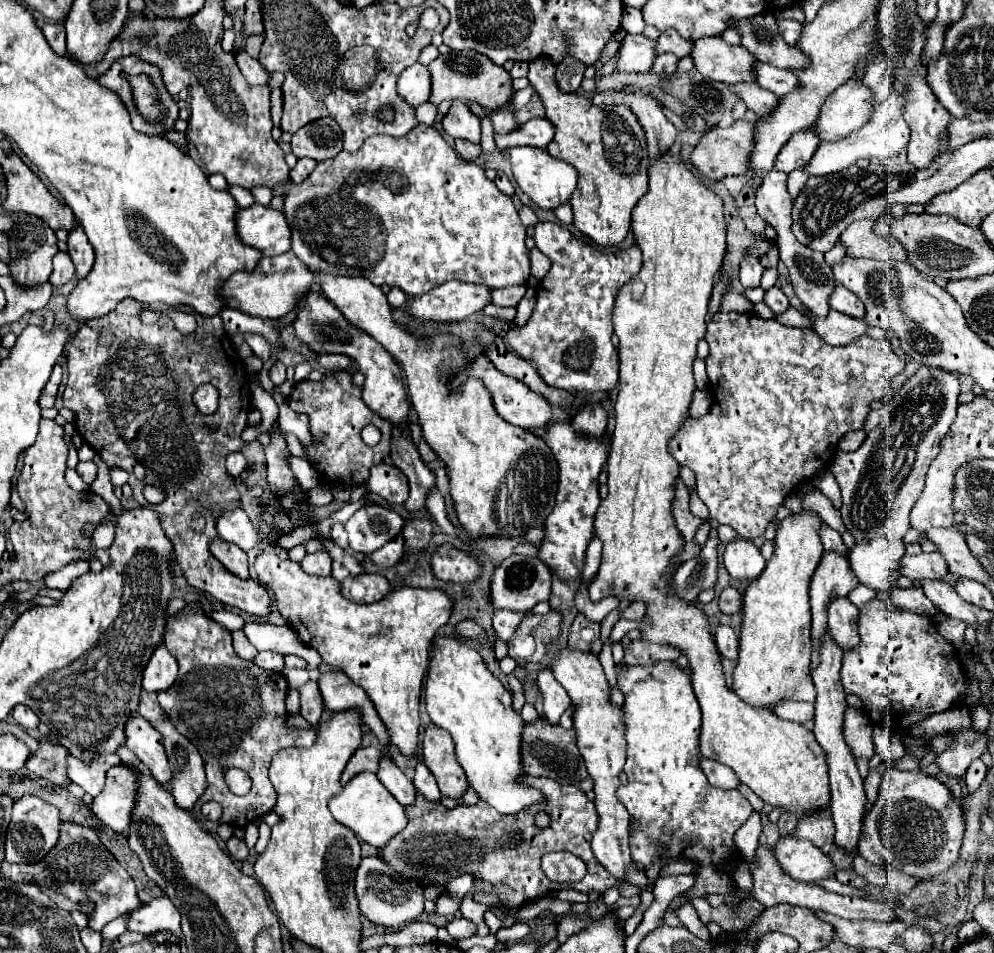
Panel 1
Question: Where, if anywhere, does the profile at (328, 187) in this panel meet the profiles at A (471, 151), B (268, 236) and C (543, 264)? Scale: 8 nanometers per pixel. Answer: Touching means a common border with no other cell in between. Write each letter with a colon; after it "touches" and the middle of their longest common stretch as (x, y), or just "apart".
A: touches (463, 158)
B: touches (289, 228)
C: touches (529, 262)

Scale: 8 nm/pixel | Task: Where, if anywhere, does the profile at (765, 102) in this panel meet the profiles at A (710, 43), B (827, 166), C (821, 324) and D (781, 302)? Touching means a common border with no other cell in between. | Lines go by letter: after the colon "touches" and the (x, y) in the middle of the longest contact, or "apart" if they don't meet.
A: touches (741, 81)
B: apart
C: apart
D: apart

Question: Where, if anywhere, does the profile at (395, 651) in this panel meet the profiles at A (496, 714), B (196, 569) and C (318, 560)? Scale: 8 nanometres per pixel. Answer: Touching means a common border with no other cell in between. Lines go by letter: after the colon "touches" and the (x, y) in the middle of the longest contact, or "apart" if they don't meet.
A: touches (427, 667)
B: touches (267, 588)
C: touches (312, 574)

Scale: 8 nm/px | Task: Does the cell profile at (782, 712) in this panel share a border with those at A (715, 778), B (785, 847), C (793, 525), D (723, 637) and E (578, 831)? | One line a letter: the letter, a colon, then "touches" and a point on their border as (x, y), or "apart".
A: apart
B: apart
C: touches (792, 700)
D: apart
E: apart

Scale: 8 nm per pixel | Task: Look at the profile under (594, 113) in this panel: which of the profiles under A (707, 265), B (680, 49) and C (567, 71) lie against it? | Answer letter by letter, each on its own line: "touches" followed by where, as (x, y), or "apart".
A: touches (640, 197)
B: apart
C: touches (558, 85)

